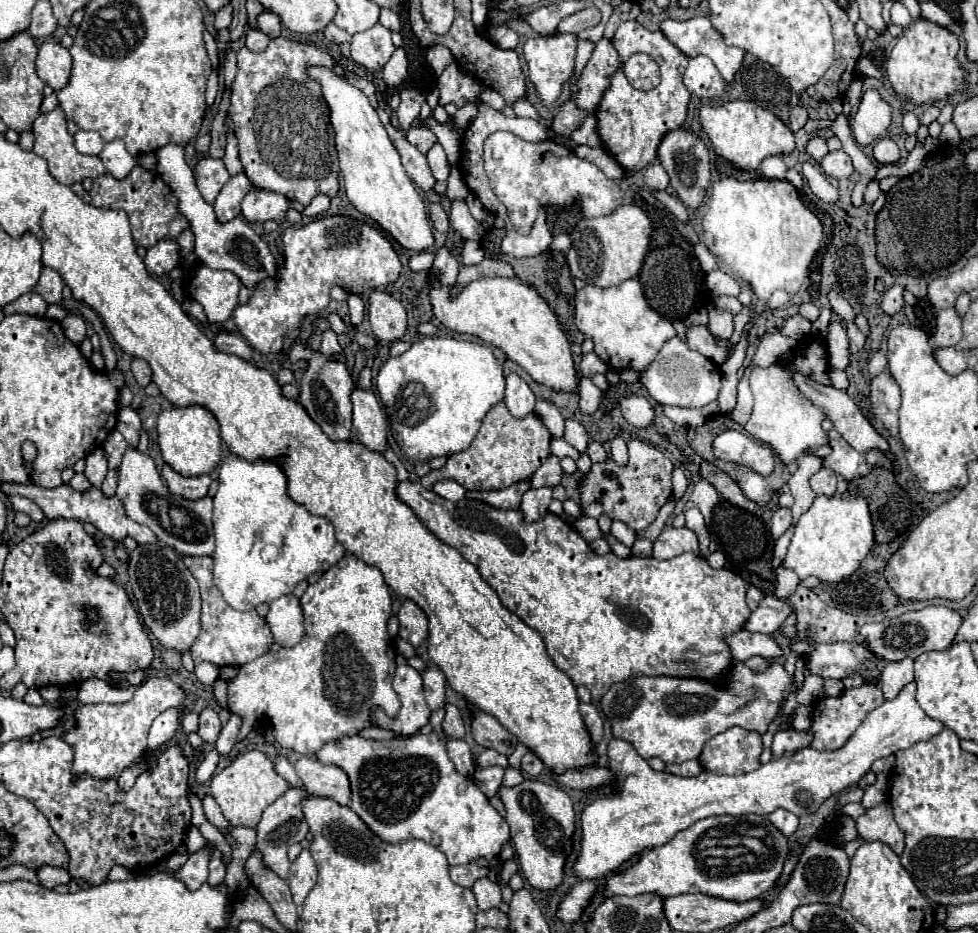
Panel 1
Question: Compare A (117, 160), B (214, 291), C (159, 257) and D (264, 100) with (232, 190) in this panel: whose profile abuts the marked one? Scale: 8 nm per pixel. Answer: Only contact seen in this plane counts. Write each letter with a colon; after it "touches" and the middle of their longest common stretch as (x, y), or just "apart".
A: apart
B: apart
C: apart
D: touches (248, 178)

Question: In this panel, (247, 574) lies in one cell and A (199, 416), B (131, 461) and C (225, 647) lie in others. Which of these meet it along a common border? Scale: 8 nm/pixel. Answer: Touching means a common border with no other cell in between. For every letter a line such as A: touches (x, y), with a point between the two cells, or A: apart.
A: touches (220, 461)
B: touches (213, 528)
C: touches (221, 592)

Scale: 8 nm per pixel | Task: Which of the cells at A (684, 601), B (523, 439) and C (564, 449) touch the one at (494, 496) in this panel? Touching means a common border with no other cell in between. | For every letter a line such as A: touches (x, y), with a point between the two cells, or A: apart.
A: touches (490, 505)
B: touches (498, 489)
C: apart

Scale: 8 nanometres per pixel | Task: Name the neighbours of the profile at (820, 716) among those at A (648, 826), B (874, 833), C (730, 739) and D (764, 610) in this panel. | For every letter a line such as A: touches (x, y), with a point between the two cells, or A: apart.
A: touches (850, 737)
B: apart
C: apart
D: apart

